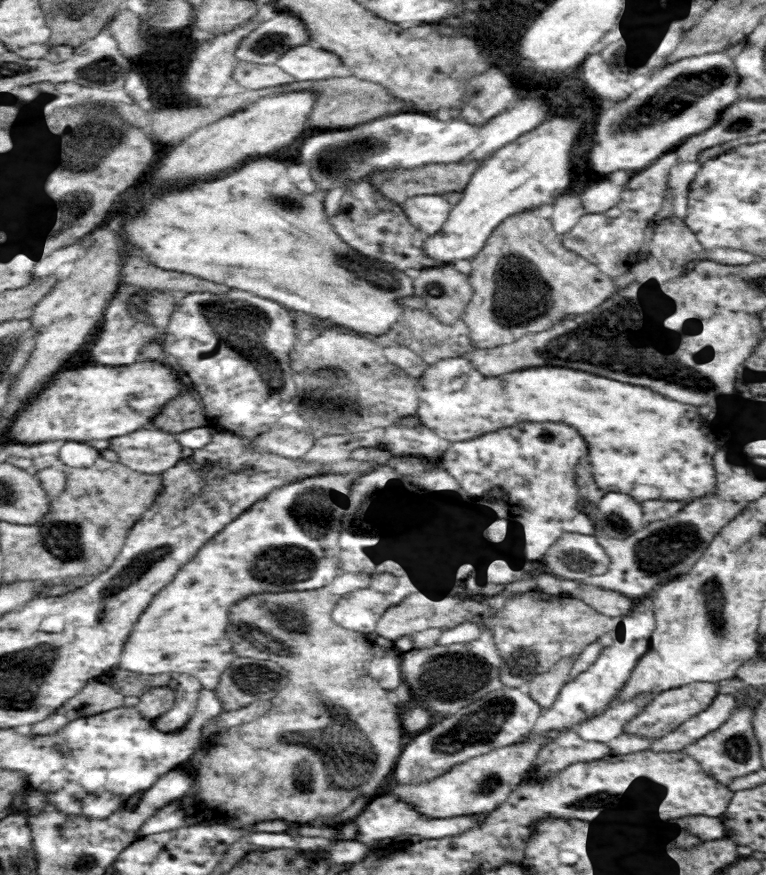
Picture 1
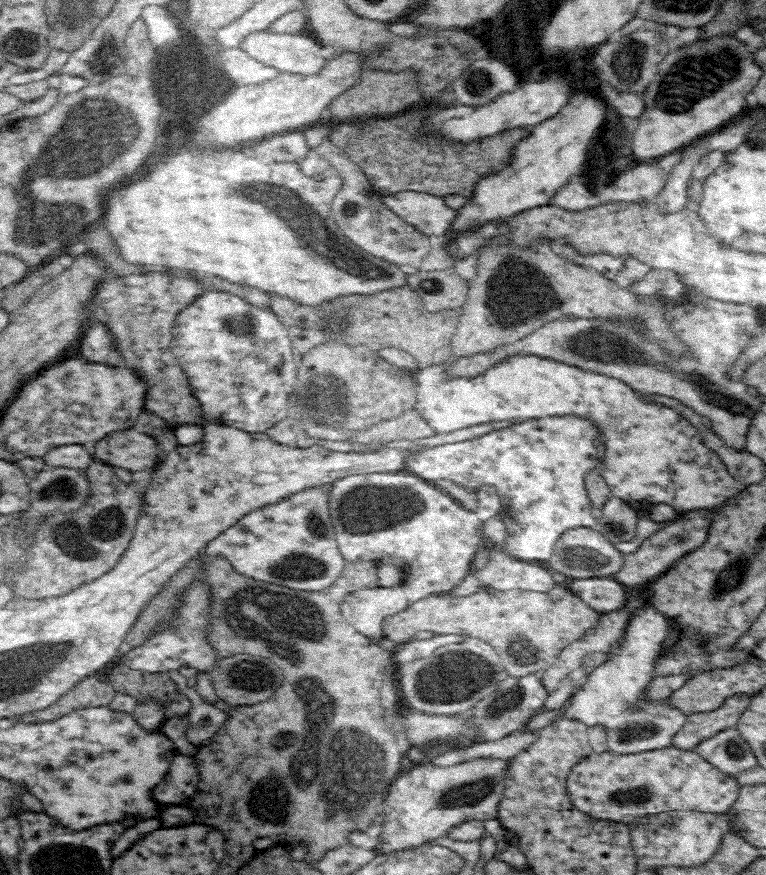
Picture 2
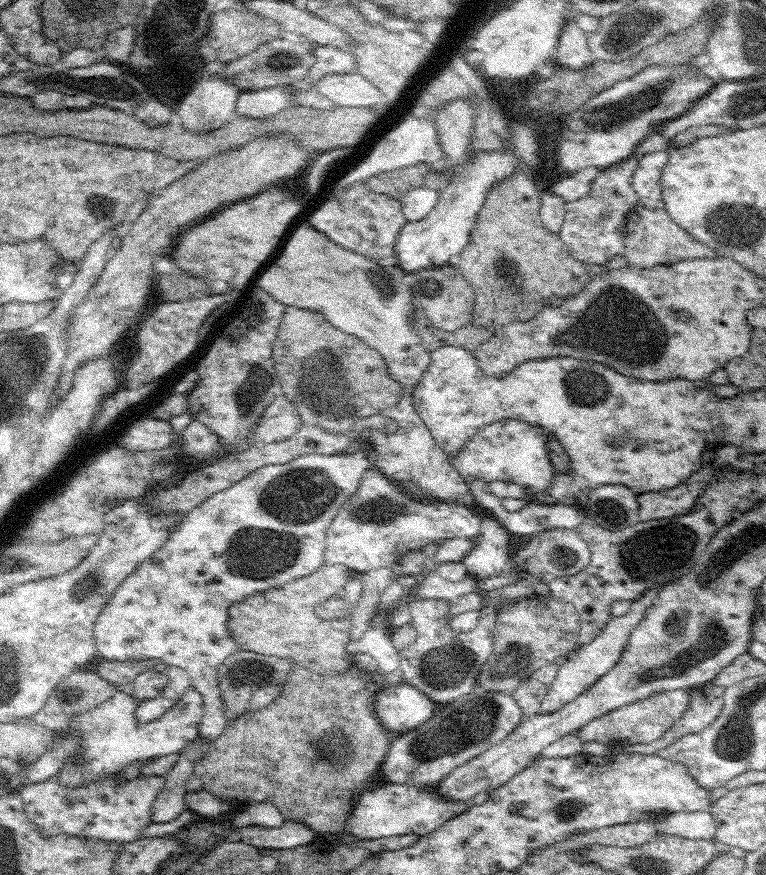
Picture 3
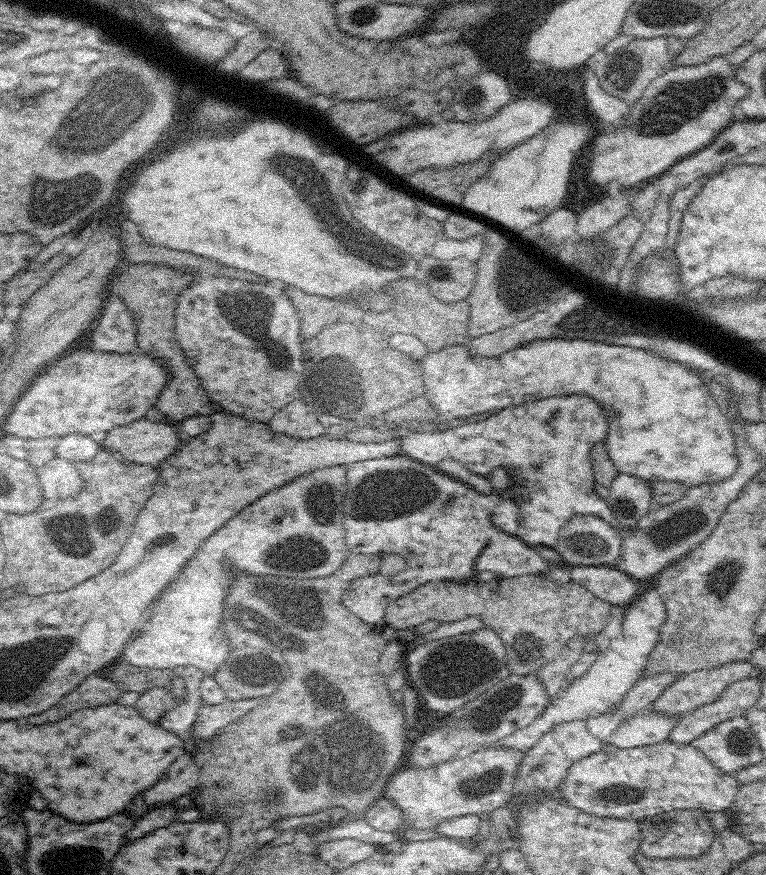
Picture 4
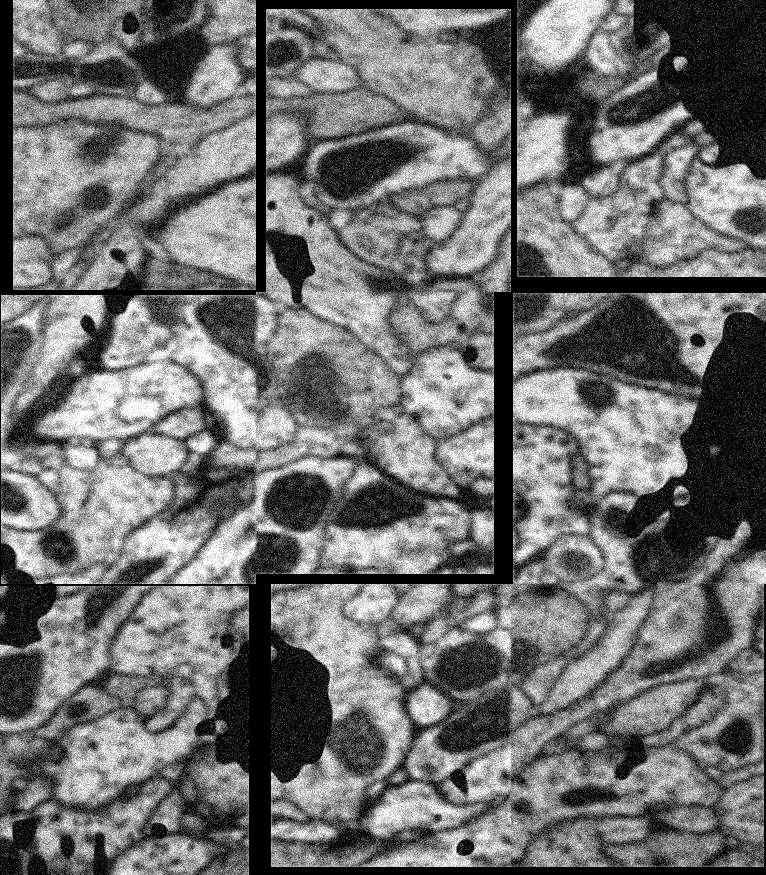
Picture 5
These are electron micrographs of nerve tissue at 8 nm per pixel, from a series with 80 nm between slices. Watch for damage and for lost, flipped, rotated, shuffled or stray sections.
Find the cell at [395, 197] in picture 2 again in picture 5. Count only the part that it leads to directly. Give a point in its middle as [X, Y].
[439, 223]

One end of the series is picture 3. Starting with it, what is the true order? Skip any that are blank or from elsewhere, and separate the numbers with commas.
3, 5, 1, 4, 2

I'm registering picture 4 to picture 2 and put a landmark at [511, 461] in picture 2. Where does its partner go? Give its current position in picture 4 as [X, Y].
[521, 441]

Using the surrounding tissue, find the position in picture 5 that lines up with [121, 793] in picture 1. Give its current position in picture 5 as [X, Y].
[114, 795]

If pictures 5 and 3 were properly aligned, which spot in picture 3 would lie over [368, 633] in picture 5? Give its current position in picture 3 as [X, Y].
[343, 633]

